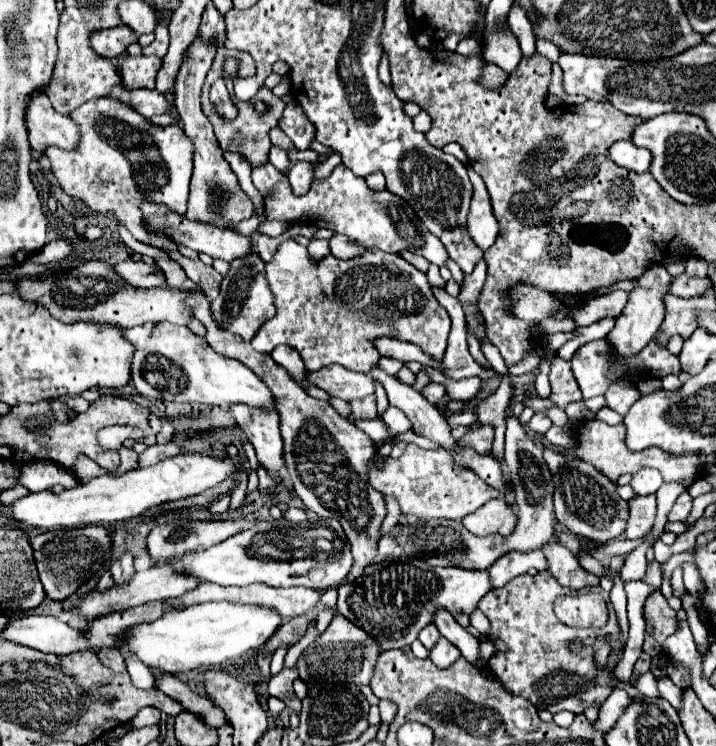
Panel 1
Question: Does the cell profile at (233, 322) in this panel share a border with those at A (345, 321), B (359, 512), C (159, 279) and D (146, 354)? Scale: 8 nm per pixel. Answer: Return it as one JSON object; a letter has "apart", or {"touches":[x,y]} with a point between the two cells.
{"A":{"touches":[272,302]},"B":{"touches":[224,328]},"C":"apart","D":"apart"}

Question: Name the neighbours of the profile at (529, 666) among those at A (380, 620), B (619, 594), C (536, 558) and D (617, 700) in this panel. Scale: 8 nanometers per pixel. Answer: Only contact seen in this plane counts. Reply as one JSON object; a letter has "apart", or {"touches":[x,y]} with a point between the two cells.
{"A":{"touches":[481,598]},"B":{"touches":[618,625]},"C":{"touches":[509,581]},"D":{"touches":[608,696]}}

